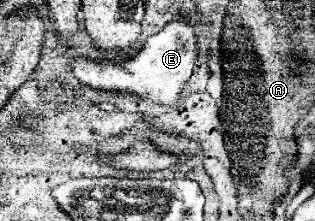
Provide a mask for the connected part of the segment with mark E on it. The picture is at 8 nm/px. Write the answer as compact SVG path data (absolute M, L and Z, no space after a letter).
M178 19L178 21L168 23L160 33L152 35L142 45L140 53L134 59L132 73L116 63L94 63L88 59L76 59L76 61L70 61L70 65L74 67L78 81L88 85L90 89L110 93L122 99L134 97L134 99L152 101L158 105L174 105L180 99L180 93L192 75L196 49L198 47L196 47L196 39L194 39L194 31L190 23Z

